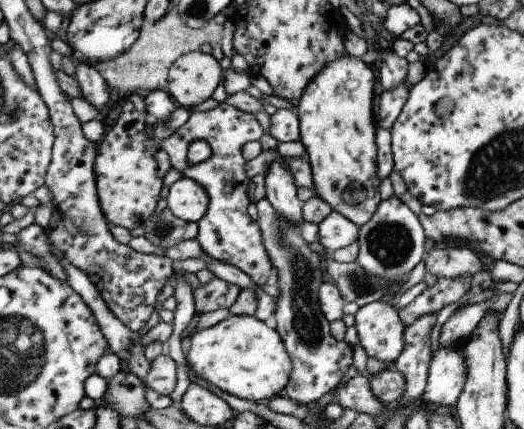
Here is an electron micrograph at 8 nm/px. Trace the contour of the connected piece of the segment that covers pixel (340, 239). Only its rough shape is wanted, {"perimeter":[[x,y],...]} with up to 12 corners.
{"perimeter":[[331,211],[317,228],[329,253],[357,241],[358,226]]}

